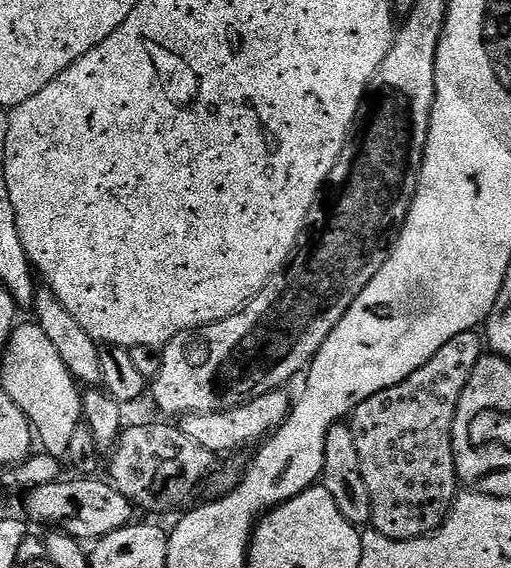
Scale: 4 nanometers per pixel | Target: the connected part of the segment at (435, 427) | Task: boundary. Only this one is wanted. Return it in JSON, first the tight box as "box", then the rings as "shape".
{"box":[352,330,484,542],"shape":[[[478,330],[460,332],[460,336],[452,336],[452,340],[448,340],[448,344],[444,344],[444,348],[440,348],[440,352],[436,352],[436,356],[432,356],[432,360],[428,360],[428,364],[424,364],[424,368],[412,372],[412,376],[408,376],[408,380],[404,380],[400,384],[396,384],[387,390],[376,392],[376,396],[364,400],[355,408],[352,415],[352,429],[356,435],[356,452],[360,456],[360,472],[364,476],[364,484],[368,484],[368,496],[372,504],[370,521],[373,529],[383,534],[385,538],[390,538],[394,542],[412,542],[420,540],[425,534],[431,534],[434,530],[438,530],[442,527],[442,522],[448,516],[454,499],[457,498],[460,493],[460,483],[458,480],[458,473],[456,472],[456,464],[454,463],[452,424],[456,416],[458,401],[464,392],[464,384],[468,384],[468,376],[472,376],[472,368],[476,368],[476,364],[482,359],[483,353],[484,338]]]}

